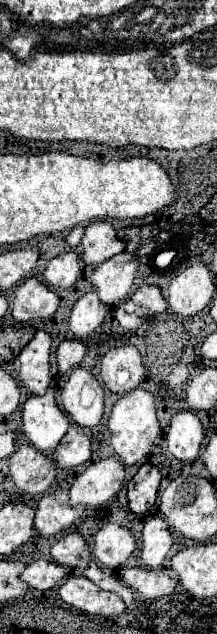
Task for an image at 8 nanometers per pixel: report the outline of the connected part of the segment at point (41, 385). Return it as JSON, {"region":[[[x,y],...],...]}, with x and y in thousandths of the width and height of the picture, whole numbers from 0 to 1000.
{"region":[[[171,521],[152,536],[88,558],[88,599],[143,625],[198,621],[226,609],[226,555],[226,527],[207,521]]]}

